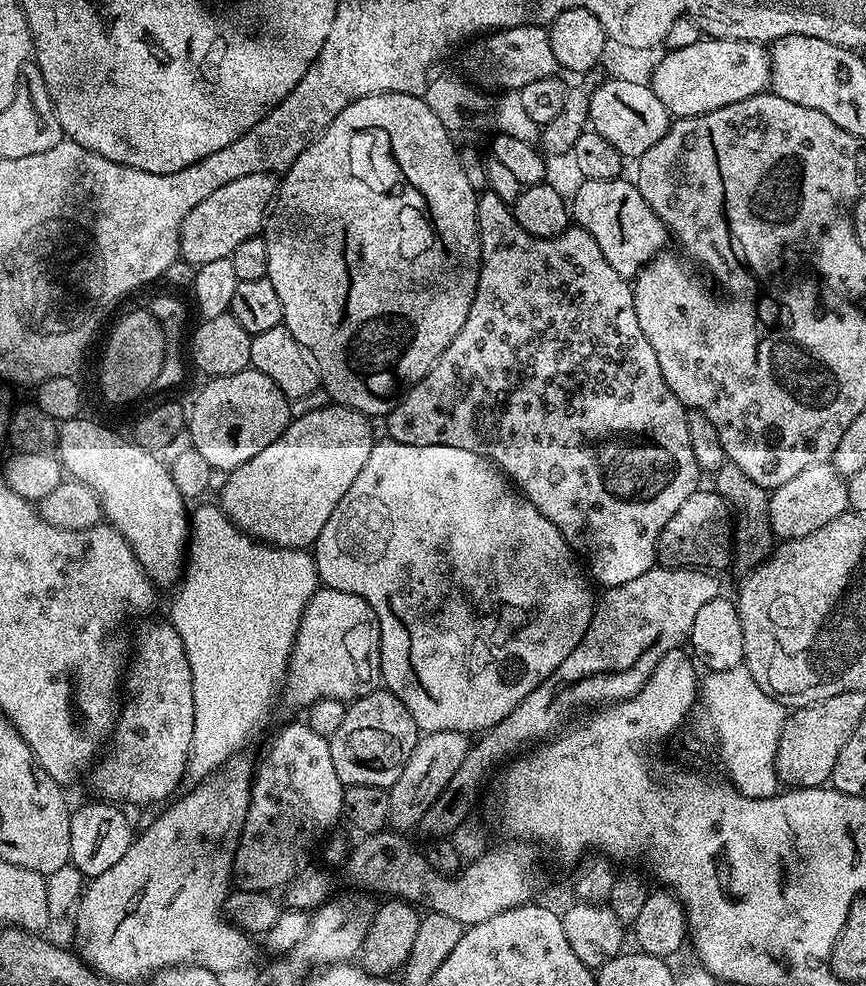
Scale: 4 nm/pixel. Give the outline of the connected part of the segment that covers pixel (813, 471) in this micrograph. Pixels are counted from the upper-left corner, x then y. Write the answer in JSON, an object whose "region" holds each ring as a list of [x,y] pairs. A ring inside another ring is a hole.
{"region":[[[831,463],[809,466],[802,474],[790,478],[790,482],[771,489],[768,497],[772,535],[781,541],[806,538],[806,534],[814,534],[814,530],[826,526],[826,522],[834,522],[834,518],[846,511],[849,511],[848,485]]]}

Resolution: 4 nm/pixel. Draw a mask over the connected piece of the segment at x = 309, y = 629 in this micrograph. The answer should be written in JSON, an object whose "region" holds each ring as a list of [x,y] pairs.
{"region":[[[321,587],[304,607],[296,641],[288,659],[288,671],[282,681],[282,696],[288,704],[300,710],[307,709],[316,700],[343,700],[351,702],[377,691],[380,675],[380,627],[374,610],[368,601],[342,590]]]}

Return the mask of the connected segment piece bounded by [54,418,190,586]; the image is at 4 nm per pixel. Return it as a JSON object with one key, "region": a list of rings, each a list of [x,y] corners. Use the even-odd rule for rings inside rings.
{"region":[[[77,418],[74,420],[63,421],[59,425],[59,437],[54,445],[55,451],[58,453],[58,459],[67,475],[73,480],[82,482],[86,486],[90,486],[90,490],[94,490],[94,494],[100,503],[100,511],[103,519],[112,527],[118,530],[118,534],[130,546],[130,550],[134,554],[134,558],[142,566],[142,570],[147,574],[153,585],[161,586],[160,584],[175,585],[181,579],[184,565],[186,563],[186,545],[190,535],[190,508],[186,503],[182,494],[178,494],[178,486],[174,486],[174,478],[172,477],[171,467],[157,453],[148,452],[142,446],[138,446],[131,439],[119,436],[116,432],[111,432],[104,424],[95,424],[92,420],[84,420],[85,418]]]}

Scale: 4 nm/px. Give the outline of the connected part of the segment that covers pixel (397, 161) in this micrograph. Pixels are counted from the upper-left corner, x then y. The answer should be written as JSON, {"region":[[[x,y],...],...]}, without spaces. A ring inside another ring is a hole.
{"region":[[[379,92],[358,98],[350,102],[350,106],[346,106],[346,110],[342,110],[342,114],[338,114],[338,118],[334,118],[323,134],[310,147],[302,150],[288,171],[283,173],[266,220],[263,237],[266,254],[270,254],[267,278],[282,301],[283,327],[288,328],[314,358],[323,391],[328,391],[337,405],[353,408],[369,418],[387,417],[397,397],[432,369],[442,350],[454,342],[454,334],[462,330],[466,314],[470,314],[470,302],[474,302],[480,277],[480,231],[476,217],[478,193],[472,189],[466,173],[462,171],[458,144],[452,140],[455,140],[453,133],[438,122],[438,114],[426,106],[423,96]]]}

